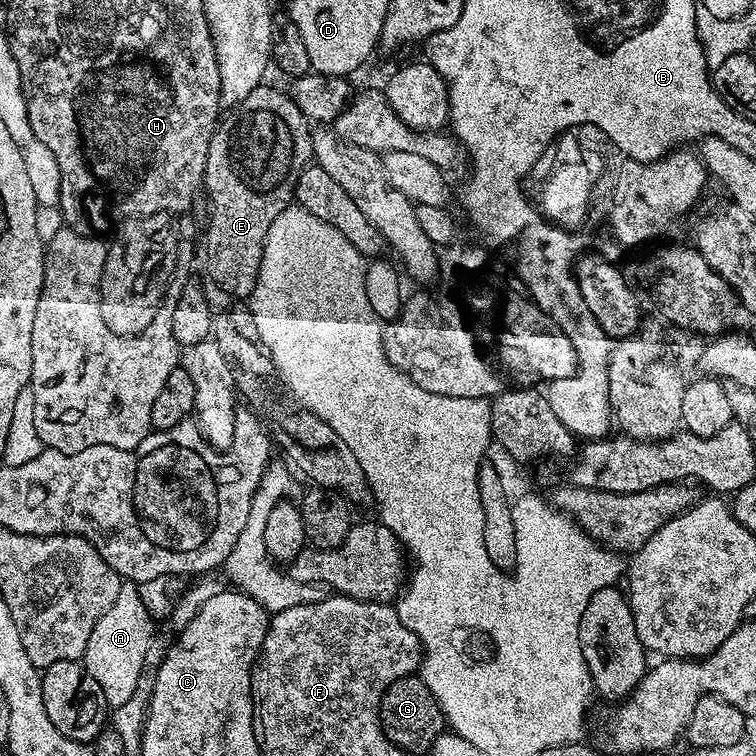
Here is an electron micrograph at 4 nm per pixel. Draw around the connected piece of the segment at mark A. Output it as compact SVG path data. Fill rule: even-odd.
M123 581L118 598L92 627L88 637L85 668L100 689L103 701L113 709L118 708L134 694L139 676L144 669L147 648L155 635L154 618L145 608L135 581Z

